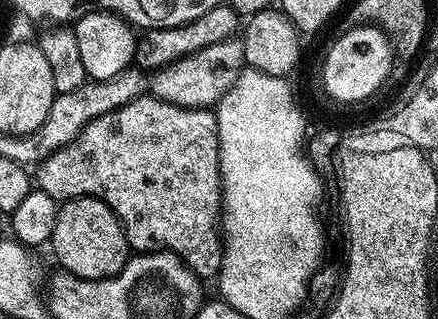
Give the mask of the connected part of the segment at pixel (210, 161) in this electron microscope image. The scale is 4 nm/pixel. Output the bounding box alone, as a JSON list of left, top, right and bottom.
[35,99,223,279]

